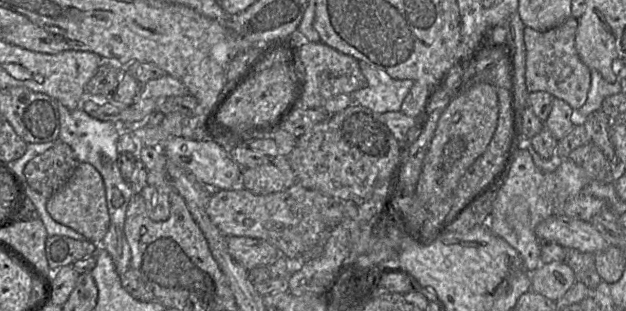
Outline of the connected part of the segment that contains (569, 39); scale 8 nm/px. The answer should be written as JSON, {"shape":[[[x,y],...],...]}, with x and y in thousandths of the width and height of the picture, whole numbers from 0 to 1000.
{"shape":[[[911,55],[879,96],[863,103],[845,87],[837,93],[840,158],[839,270],[847,296],[874,296],[888,318],[907,331],[917,354],[936,328],[944,277],[942,222],[928,196],[919,154],[923,64]]]}

